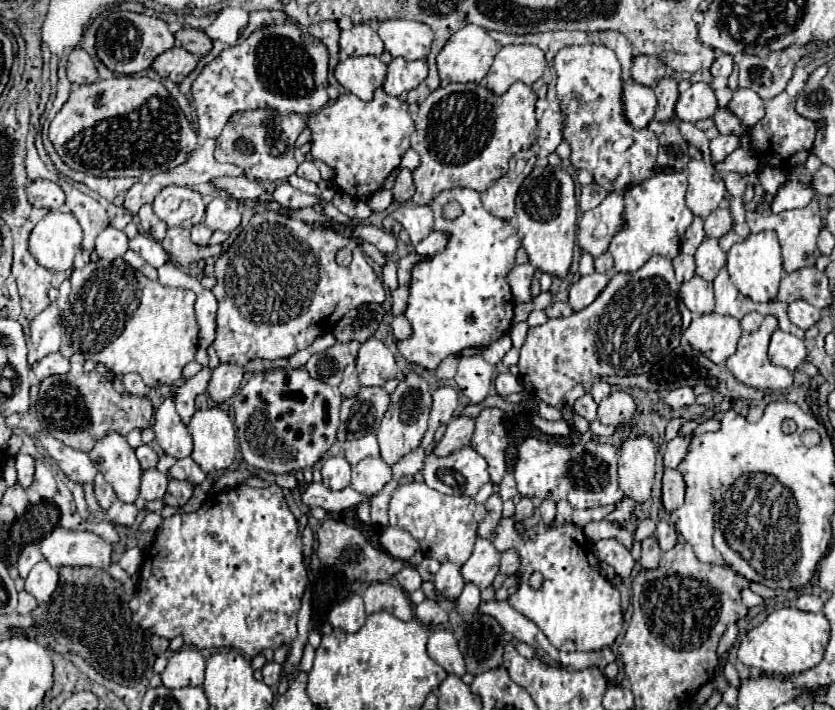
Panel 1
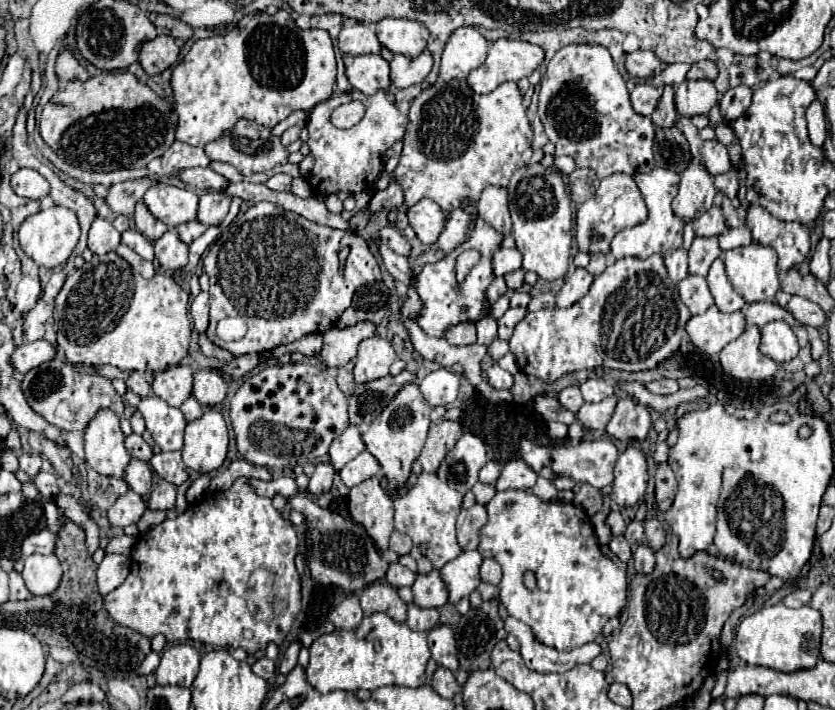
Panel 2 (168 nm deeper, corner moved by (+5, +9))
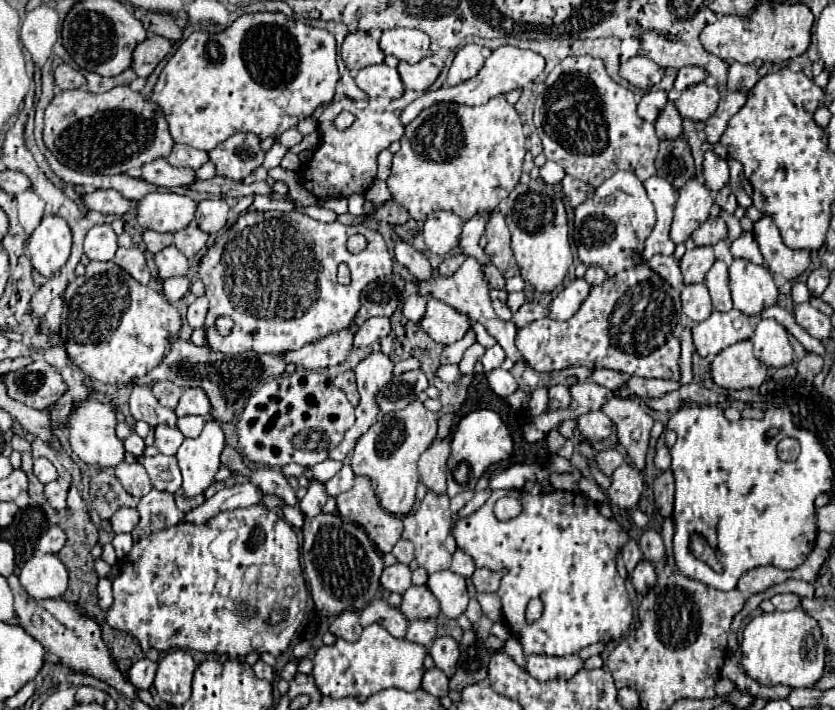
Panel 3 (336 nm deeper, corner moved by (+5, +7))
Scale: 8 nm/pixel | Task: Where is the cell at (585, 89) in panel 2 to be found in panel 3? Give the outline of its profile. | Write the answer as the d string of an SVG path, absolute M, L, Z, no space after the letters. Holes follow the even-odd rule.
M583 55L583 57L567 57L563 59L547 77L543 93L537 97L533 123L543 141L543 153L549 161L555 161L563 167L563 171L591 187L599 187L611 173L617 171L633 171L641 181L655 175L655 157L659 149L659 139L655 135L653 123L643 121L637 115L635 95L615 83L601 59Z

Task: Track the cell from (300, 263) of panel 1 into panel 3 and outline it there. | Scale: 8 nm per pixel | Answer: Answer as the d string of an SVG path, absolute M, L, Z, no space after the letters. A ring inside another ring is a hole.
M249 209L245 215L239 215L237 223L221 233L215 243L207 249L207 253L199 261L199 277L205 285L205 295L209 299L209 313L205 321L207 343L211 351L221 351L227 355L245 353L253 349L255 353L263 355L283 355L287 351L301 349L303 345L315 343L335 331L349 329L355 313L359 311L361 291L375 279L391 273L393 269L393 255L387 249L381 233L367 229L363 225L341 225L339 221L321 223L311 219L309 215L291 211L255 211ZM361 233L367 237L367 247L361 253L347 251L349 235ZM345 261L351 269L351 283L339 285L337 283L337 265ZM219 315L229 315L235 321L235 327L229 337L221 337L215 331L215 319ZM257 329L257 335L251 337L251 331Z

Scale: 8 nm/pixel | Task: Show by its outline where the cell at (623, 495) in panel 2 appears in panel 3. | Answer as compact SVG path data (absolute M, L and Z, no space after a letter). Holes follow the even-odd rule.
M623 463L611 477L611 486L607 490L610 505L621 509L635 509L644 485L641 471L635 469L631 463Z

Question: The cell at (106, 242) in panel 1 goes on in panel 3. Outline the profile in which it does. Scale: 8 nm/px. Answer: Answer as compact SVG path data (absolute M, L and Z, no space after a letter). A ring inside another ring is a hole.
M95 225L85 237L85 255L91 261L111 261L117 251L117 235L111 225Z

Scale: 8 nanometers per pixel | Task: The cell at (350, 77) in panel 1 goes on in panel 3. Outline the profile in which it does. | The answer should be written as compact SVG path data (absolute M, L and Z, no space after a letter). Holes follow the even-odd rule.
M381 65L365 67L355 77L357 85L369 95L369 97L387 97L387 99L399 99L405 93L403 81L397 73L397 69Z

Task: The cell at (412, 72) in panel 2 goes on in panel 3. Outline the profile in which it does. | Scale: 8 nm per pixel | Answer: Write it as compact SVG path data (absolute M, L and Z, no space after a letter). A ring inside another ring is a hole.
M427 55L425 59L421 59L415 65L401 61L399 63L399 75L403 79L405 89L427 91L435 83L435 79L439 77L443 65L445 63L443 63L443 59L439 55Z

